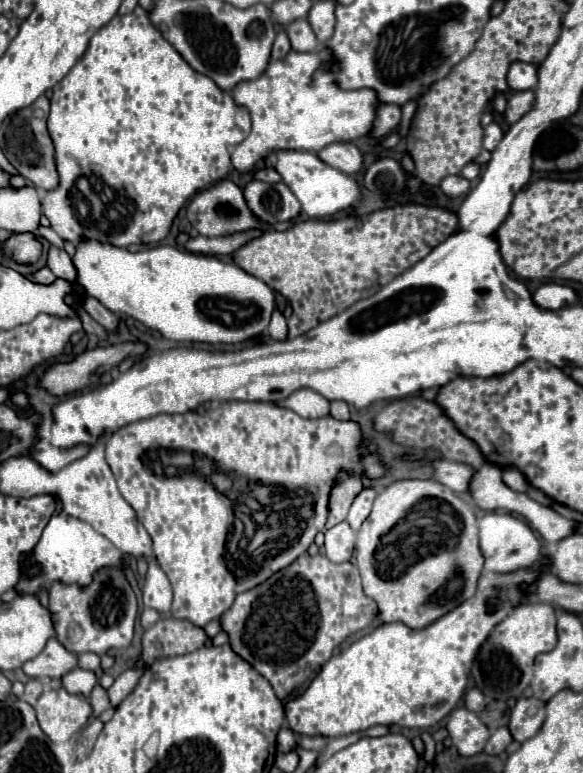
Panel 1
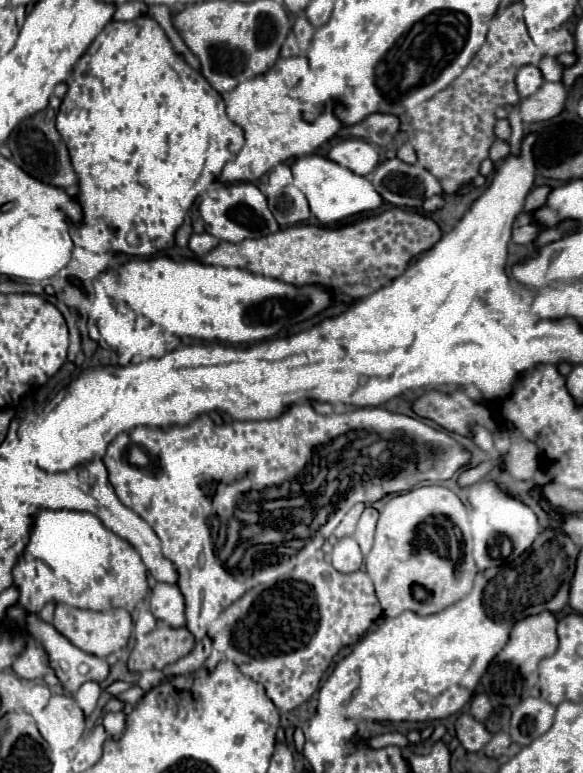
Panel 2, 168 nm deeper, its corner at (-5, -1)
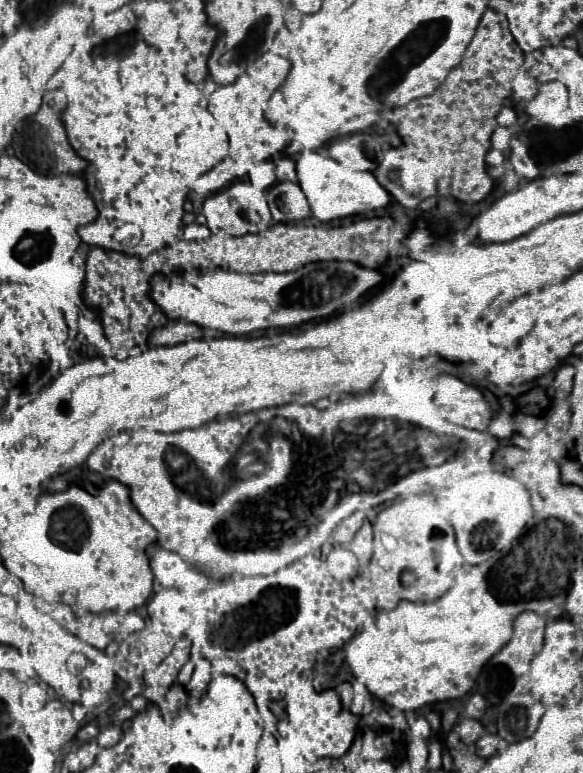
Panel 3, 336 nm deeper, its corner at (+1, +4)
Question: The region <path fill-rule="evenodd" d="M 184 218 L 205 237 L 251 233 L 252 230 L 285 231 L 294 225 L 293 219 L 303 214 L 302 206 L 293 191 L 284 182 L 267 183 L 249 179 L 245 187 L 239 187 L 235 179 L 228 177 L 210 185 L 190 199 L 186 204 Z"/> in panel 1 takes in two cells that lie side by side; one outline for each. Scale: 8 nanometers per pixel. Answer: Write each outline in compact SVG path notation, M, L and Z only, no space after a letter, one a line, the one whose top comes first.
M228 177L223 178L222 181L210 185L190 199L186 204L184 218L190 222L190 225L199 231L199 234L205 237L222 237L226 235L251 233L252 230L275 230L285 231L294 225L293 222L282 222L280 224L265 223L265 220L259 219L252 208L249 207L248 200L245 200L242 187L236 184L235 179Z
M251 178L242 190L253 213L265 223L292 222L303 214L297 197L282 181L271 184Z

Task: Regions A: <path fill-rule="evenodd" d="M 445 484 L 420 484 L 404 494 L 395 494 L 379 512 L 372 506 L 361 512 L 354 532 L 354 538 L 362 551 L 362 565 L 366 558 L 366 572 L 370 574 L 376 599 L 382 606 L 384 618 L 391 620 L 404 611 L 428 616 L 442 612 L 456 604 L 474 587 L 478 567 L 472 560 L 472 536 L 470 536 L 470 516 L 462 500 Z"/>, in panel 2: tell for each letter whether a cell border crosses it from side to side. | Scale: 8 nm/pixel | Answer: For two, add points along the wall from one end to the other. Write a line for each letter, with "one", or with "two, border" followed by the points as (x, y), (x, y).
A: two, border (378, 511), (373, 528), (371, 547), (368, 553), (362, 554)

